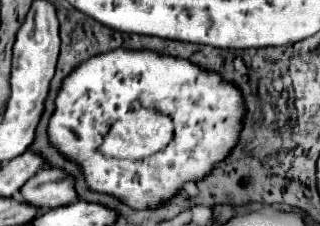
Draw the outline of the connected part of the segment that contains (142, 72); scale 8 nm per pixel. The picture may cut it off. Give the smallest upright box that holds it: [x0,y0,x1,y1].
[47,48,247,210]

